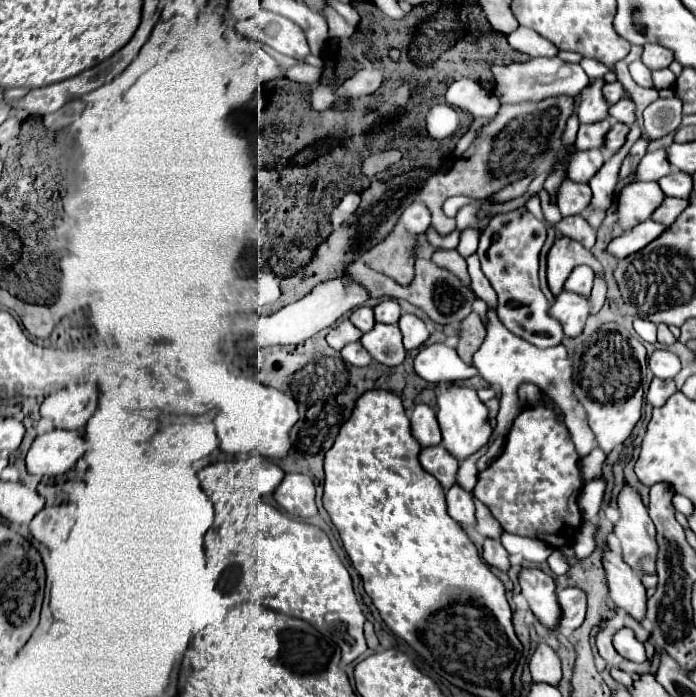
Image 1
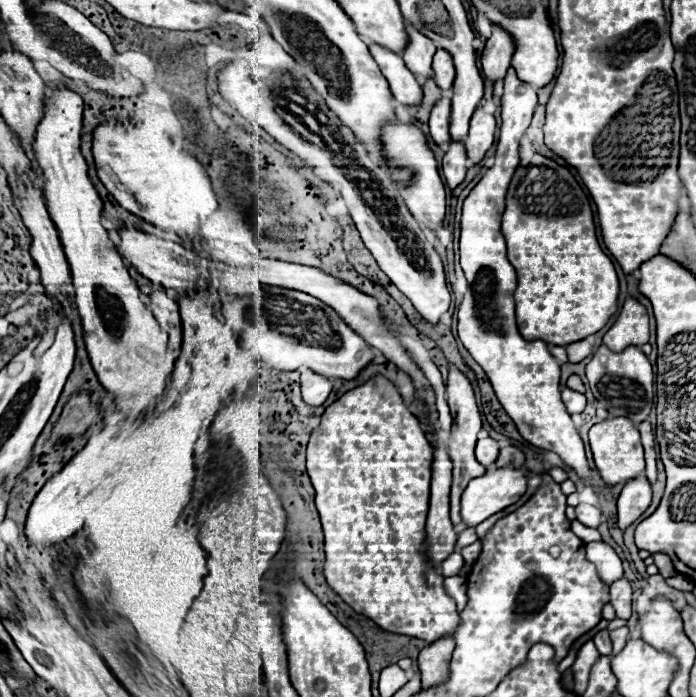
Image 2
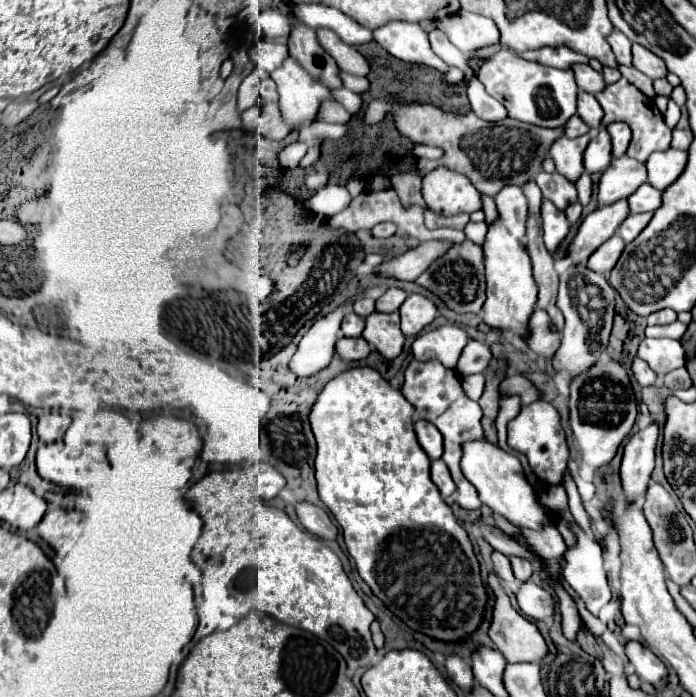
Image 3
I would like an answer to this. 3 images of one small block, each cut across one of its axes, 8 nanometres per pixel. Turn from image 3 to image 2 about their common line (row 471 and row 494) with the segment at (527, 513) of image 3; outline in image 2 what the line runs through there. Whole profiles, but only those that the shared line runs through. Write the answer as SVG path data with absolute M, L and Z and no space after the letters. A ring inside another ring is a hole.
M520 466L518 470L496 468L482 478L474 478L460 500L460 518L464 528L476 528L492 514L518 502L526 492L526 474L528 470Z

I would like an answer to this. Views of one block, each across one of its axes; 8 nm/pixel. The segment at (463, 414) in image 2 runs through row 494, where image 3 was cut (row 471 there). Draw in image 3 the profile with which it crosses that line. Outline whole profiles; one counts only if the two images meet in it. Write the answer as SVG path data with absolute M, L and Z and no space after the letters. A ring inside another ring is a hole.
M412 360L410 366L404 372L402 394L414 406L416 418L432 422L442 432L442 436L444 436L442 460L448 464L452 480L456 482L456 494L454 494L456 502L466 510L478 510L482 506L482 502L478 500L476 488L462 476L460 458L462 458L462 444L466 440L484 438L484 432L482 432L482 426L480 426L480 418L482 418L480 406L464 394L458 374L452 372L452 370L446 370L438 360L430 360L430 362Z

